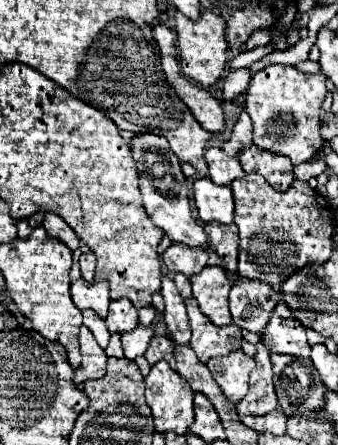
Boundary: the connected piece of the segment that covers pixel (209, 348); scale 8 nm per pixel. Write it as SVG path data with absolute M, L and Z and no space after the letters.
M191 297L187 303L187 315L191 321L193 337L191 337L191 349L197 353L201 363L207 363L211 357L227 355L231 351L241 349L241 329L235 329L235 325L217 327L199 311L197 301Z

